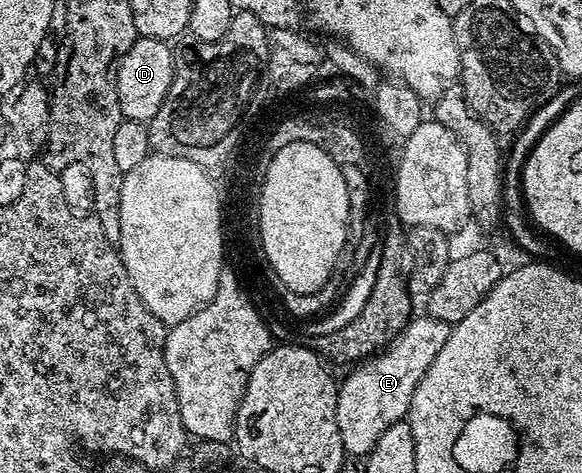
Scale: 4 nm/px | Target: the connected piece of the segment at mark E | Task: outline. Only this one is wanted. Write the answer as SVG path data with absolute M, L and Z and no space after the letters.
M427 313L417 314L394 342L388 344L378 355L365 359L353 366L339 384L336 393L336 416L338 433L342 433L342 445L349 456L367 456L378 441L378 437L408 414L410 397L418 381L430 369L434 357L442 353L442 345L450 337L452 327L432 318Z

